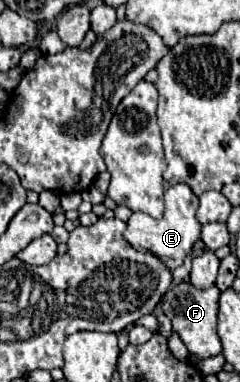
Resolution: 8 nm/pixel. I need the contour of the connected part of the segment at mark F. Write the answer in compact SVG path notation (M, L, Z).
M184 280L176 286L170 286L170 290L162 298L162 312L170 318L174 332L180 334L188 352L198 360L208 358L208 356L216 356L222 352L222 344L216 334L218 296L220 296L220 290L216 284L210 288L204 288L204 290L196 290L196 286L190 284L190 280Z

